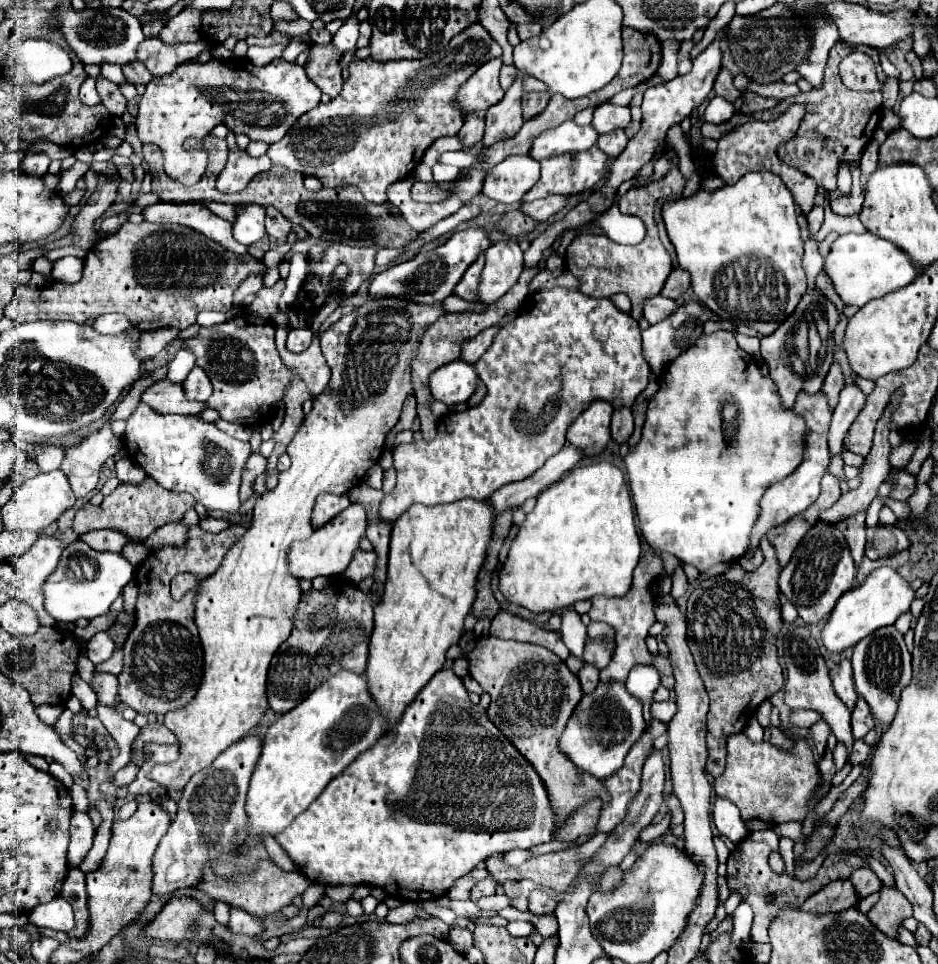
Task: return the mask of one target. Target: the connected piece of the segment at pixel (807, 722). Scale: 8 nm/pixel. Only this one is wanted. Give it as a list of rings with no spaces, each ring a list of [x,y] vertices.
[[[793,710],[793,714],[791,714],[791,722],[799,728],[809,728],[817,720],[821,720],[821,716],[819,716],[819,712],[813,712],[813,710]]]

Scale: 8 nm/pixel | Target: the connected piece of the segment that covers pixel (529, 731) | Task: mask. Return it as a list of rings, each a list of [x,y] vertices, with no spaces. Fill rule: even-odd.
[[[497,636],[477,640],[475,650],[469,652],[467,658],[469,674],[491,696],[487,708],[489,720],[503,736],[507,736],[507,740],[511,740],[511,744],[515,744],[535,772],[539,772],[539,778],[551,796],[551,806],[555,808],[555,828],[561,828],[577,808],[595,798],[601,800],[601,806],[607,804],[607,788],[603,788],[599,780],[575,770],[557,748],[559,736],[583,696],[577,674],[573,674],[559,656],[543,646],[503,640]]]

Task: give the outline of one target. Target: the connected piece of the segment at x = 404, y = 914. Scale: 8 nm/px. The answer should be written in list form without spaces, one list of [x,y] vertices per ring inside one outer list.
[[[404,902],[395,909],[390,909],[385,920],[392,924],[402,924],[416,918],[420,908],[416,903]]]

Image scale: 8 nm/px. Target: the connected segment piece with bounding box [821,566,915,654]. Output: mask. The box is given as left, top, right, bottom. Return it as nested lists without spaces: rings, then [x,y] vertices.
[[[877,568],[869,574],[869,578],[857,586],[857,588],[851,588],[849,592],[845,592],[829,620],[825,622],[823,630],[821,630],[821,640],[823,640],[823,646],[831,652],[831,654],[839,654],[843,652],[845,648],[851,648],[855,646],[861,638],[865,638],[867,634],[875,632],[877,628],[881,626],[889,626],[889,624],[895,624],[895,620],[907,612],[911,608],[911,602],[915,598],[915,592],[911,590],[911,586],[893,570],[893,568]]]

